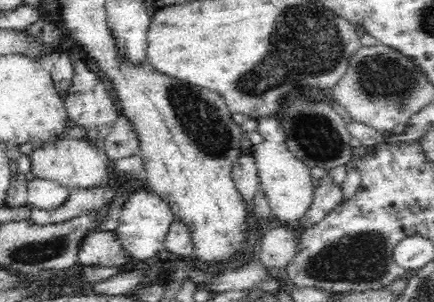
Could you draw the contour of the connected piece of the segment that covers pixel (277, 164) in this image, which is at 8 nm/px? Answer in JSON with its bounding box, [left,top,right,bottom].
[251,141,314,226]

